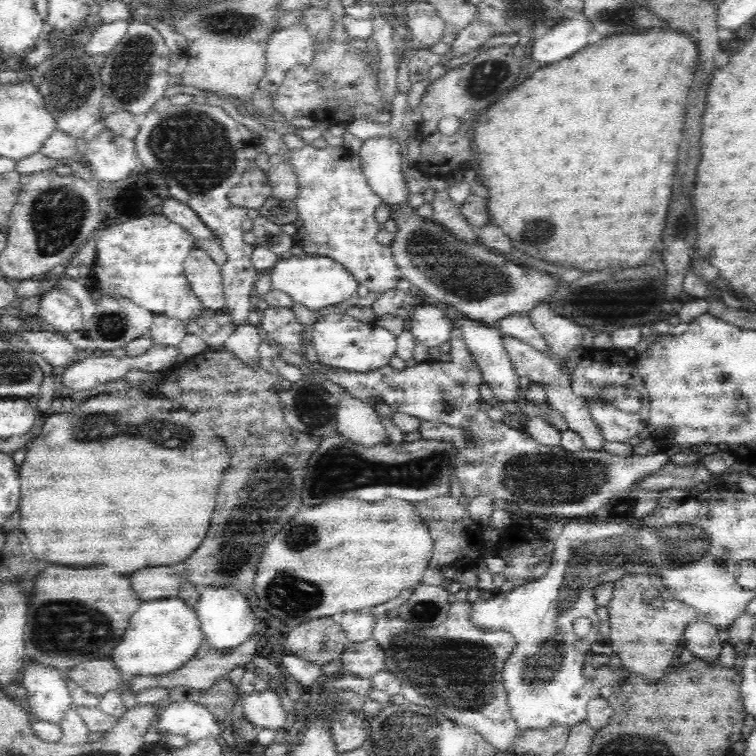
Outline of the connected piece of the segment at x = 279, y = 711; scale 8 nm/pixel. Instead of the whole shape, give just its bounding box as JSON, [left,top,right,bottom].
[243,686,292,730]

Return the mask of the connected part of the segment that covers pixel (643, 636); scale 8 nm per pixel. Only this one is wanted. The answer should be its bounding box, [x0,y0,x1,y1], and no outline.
[606,573,697,682]

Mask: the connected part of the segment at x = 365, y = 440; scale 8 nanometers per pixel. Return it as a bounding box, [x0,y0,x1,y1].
[337,394,388,447]

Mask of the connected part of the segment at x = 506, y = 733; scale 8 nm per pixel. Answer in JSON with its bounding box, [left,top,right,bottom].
[372,600,520,752]

